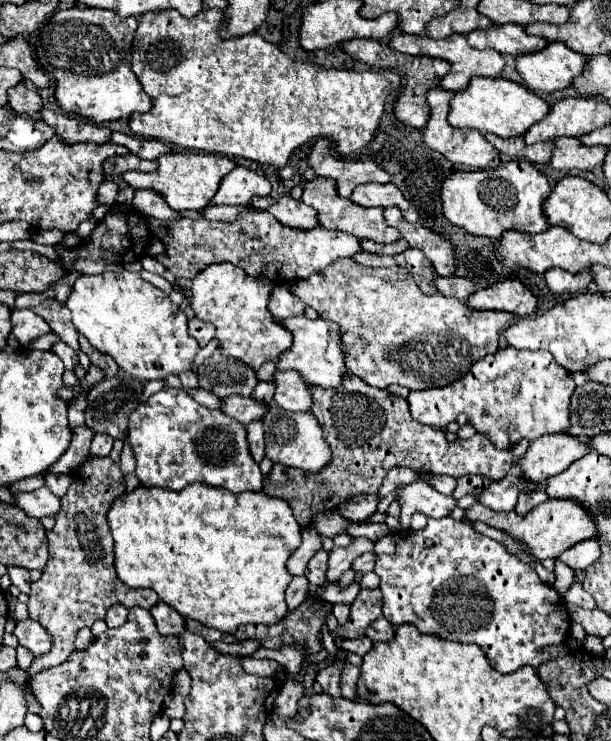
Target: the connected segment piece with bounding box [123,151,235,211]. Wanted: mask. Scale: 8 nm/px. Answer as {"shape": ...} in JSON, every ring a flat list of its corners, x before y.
{"shape":[[183,151,183,153,169,153,161,155,157,159,159,167,153,173,141,173,141,171,127,171,123,173,123,181,137,189,149,189,159,193,171,209,183,211,183,209,201,209,205,207,211,197,217,193,221,179,235,167,235,163,229,157,223,155,209,155,209,153,193,153,193,151]]}

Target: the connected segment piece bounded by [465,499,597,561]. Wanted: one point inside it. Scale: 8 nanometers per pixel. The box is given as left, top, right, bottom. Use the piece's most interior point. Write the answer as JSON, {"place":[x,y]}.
{"place":[548,529]}

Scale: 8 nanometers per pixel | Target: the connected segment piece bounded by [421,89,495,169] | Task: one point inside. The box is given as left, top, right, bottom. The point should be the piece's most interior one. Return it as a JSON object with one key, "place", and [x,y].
{"place":[468,147]}

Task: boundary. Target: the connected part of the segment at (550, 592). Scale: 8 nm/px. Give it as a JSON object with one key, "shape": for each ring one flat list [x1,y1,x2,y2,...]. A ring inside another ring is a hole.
{"shape":[[451,517,427,519,425,529,421,529,421,531,407,531,405,535,401,535,401,533,389,533,389,535,381,537,379,541,375,541,373,553,377,555,377,559,375,559,375,573,381,579,381,585,379,587,383,591,383,617,391,625,395,625,395,627,397,625,403,625,403,623,413,623,413,625,417,625,419,631,429,633,429,635,437,635,441,639,459,641,459,643,475,643,475,645,479,645,485,651,485,657,489,659,489,665,493,669,497,669,499,673,513,673,513,671,517,671,519,667,525,667,525,665,537,669,541,663,545,663,547,659,551,659,549,653,541,653,541,651,545,647,549,647,549,645,561,645,567,639,567,633,569,633,569,613,567,613,565,599,553,587,545,585,539,579,539,575,529,565,525,565,519,559,515,559,513,555,509,555,507,549,501,543,497,543,497,541,493,541,493,539,477,533,465,521,455,521]]}

